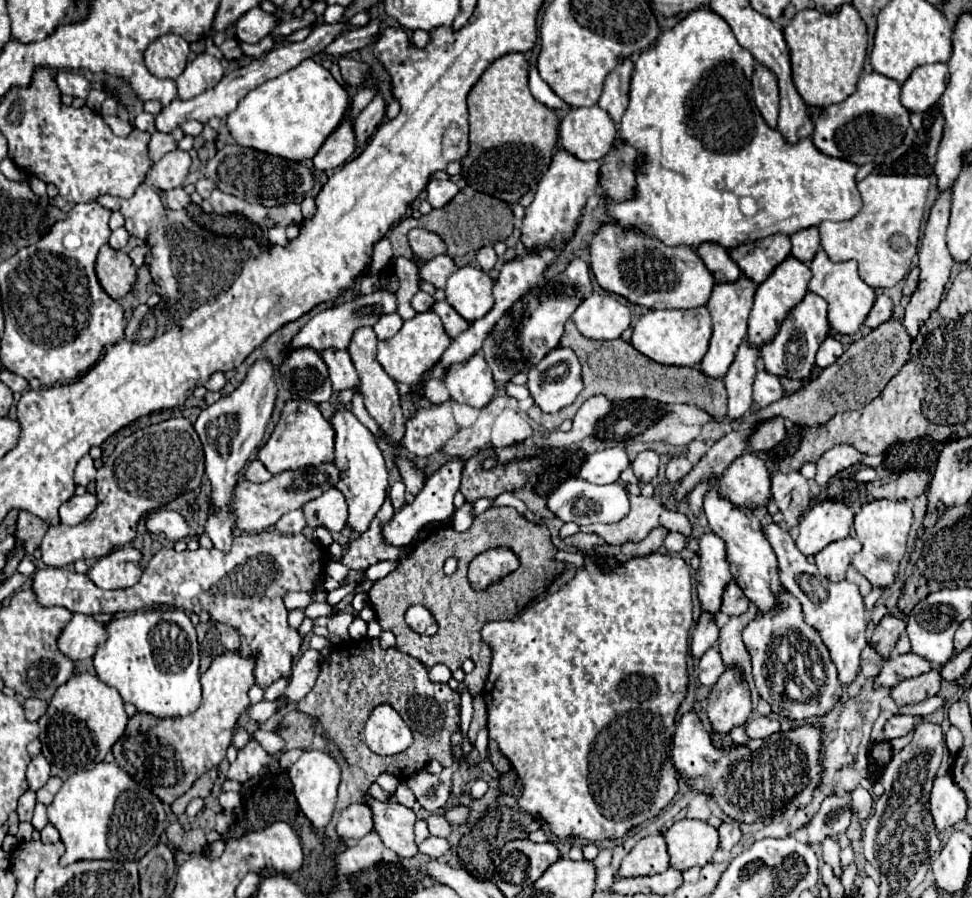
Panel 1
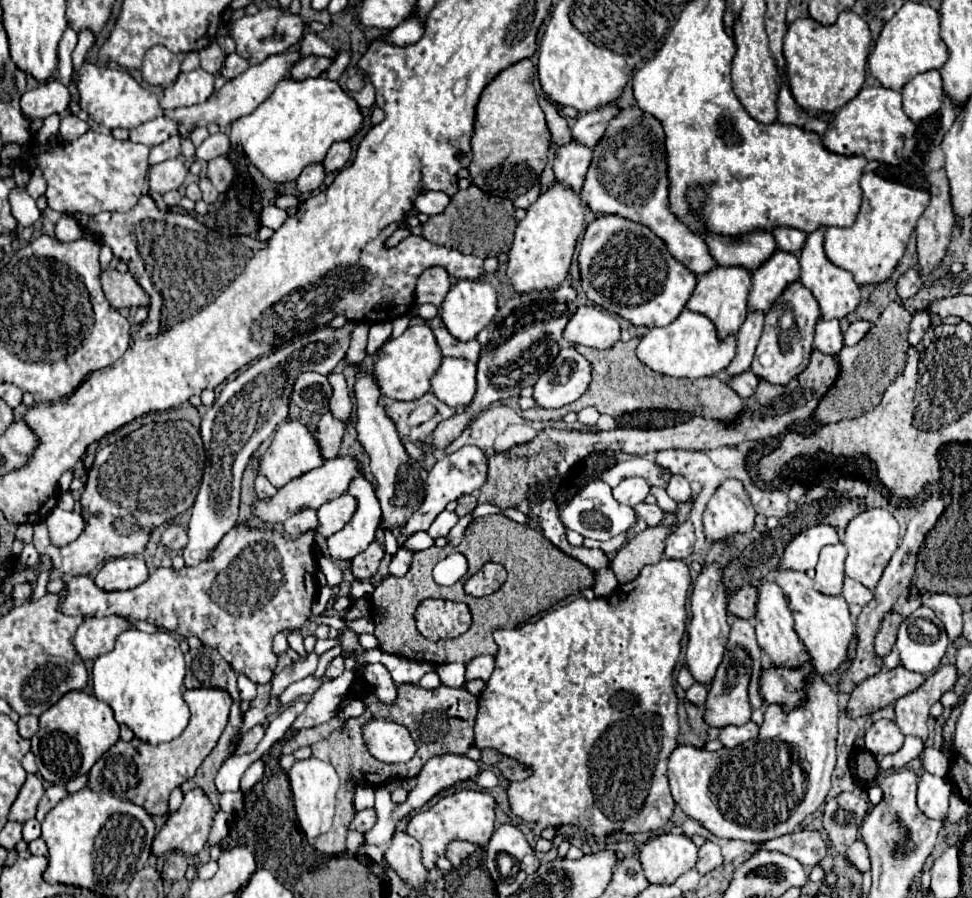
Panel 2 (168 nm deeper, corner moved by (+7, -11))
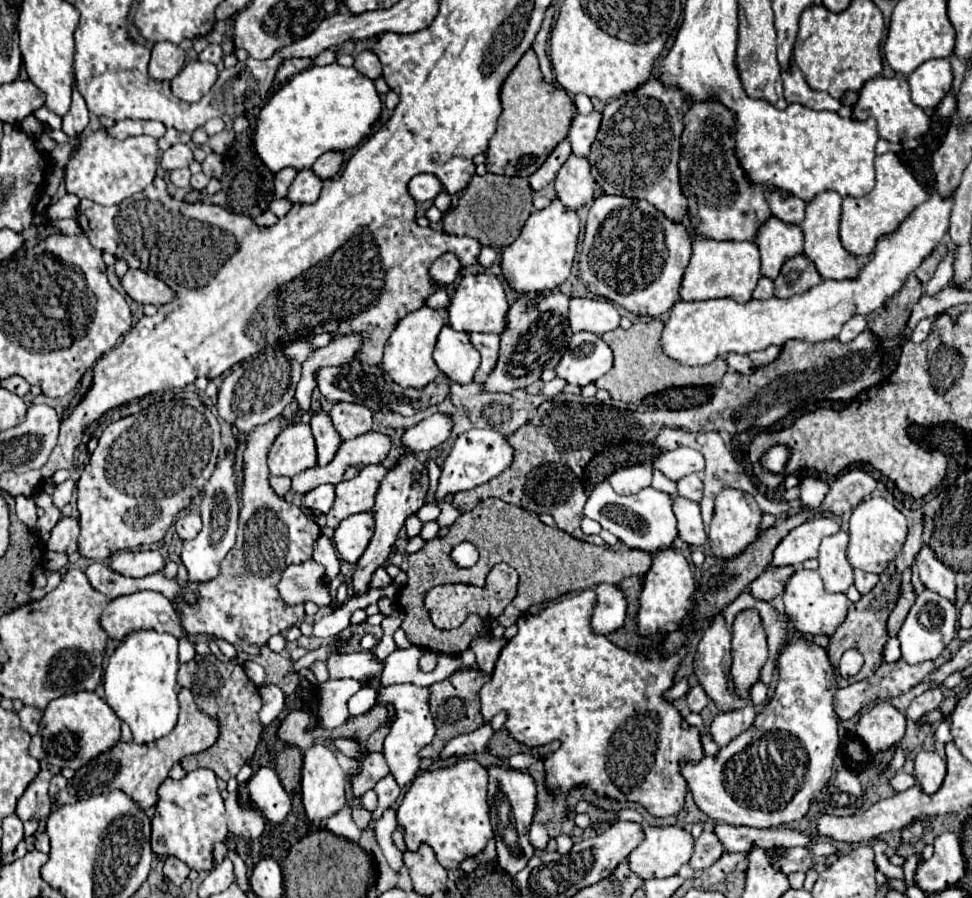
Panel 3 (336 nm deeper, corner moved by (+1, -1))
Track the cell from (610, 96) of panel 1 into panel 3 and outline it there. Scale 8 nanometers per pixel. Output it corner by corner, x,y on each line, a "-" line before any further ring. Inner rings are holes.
593,110
591,114
575,114
573,122
571,122
571,130
569,130
569,140
571,140
571,148
573,154
581,154
581,156
589,156
589,148
597,136
601,124
601,112

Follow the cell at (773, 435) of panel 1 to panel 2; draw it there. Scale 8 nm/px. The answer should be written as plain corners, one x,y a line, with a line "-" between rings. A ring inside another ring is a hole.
631,338
629,342
619,340
607,350
575,346
593,364
593,382
591,382
589,390
579,400
575,400
573,404
567,404
563,408
545,410
545,408
537,406
537,408
521,412
521,416
525,420
547,422
547,420
559,420
569,410
579,412
585,406
595,406
601,414
609,414
609,416
621,416
625,412
635,412
635,410
643,410
643,408
671,408
671,410
685,410
685,412
701,414
705,418
731,422
737,418
737,414
743,412
743,408
745,408
743,400
737,396
737,392
725,380
721,380
717,376
687,380
687,378
671,378
671,376
657,374
635,356
637,346
639,346
639,338

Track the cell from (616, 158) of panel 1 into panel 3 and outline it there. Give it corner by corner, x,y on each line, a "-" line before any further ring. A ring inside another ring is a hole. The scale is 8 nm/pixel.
649,80
633,92
635,98
619,98
605,106
601,128
591,146
589,162
595,182
605,194
617,194
627,198
643,198
663,212
669,220
685,226
693,240
705,236
691,228
691,216
687,210
687,198
679,184
679,150
683,132
683,108
685,96
679,90
665,90
661,82

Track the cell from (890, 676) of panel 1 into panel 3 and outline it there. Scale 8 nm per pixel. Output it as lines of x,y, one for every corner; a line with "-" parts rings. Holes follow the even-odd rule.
897,660
893,664
883,662
871,678
865,678
861,682
855,682
855,684
851,684
847,688
839,688
837,690
837,694
835,694
835,710
837,710
837,716
841,720
849,720
855,714
859,714
863,708
867,708
869,704
873,704
877,700
877,696
879,696
879,700
901,696
903,692
907,692
913,686
917,686
919,682
923,682
933,672
933,668
935,668
933,662
921,662
921,664
907,664
905,660

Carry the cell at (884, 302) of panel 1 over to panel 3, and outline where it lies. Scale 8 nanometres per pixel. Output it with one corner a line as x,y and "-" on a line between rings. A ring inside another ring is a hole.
853,316
841,330
841,334
837,336
837,340
841,342
849,342
853,340
857,334
861,334
867,328
867,318
865,316

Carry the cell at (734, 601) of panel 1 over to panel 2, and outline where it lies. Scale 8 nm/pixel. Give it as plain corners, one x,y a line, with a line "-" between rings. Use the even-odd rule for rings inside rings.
743,586
737,594
729,598
729,612
739,618
751,620
755,618
755,604
757,604
755,586

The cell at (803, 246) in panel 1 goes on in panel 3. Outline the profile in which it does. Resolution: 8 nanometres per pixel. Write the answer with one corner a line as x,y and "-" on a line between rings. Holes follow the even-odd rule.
767,194
771,214
787,224
801,224
805,220
805,202
791,194

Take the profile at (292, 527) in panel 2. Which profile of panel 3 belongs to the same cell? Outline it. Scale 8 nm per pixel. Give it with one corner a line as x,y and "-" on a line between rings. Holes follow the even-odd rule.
317,486
315,490
311,490
309,494
303,496
301,506
309,508
309,510
317,510
321,514
327,514
329,508
333,506
335,500
335,486

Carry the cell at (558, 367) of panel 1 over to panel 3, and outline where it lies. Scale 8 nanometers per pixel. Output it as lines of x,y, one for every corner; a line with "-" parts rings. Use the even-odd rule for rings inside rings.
591,332
571,336
569,348
557,364
555,372
561,380
573,386
587,386
601,378
613,366
613,354
605,342

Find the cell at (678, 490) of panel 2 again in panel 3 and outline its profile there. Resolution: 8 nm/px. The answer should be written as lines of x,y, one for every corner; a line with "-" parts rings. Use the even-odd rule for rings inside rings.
689,474
685,478
681,478
677,482
677,492
679,496
683,498
689,498
693,502
699,502
701,496
703,496
703,484
701,484
701,478
697,474

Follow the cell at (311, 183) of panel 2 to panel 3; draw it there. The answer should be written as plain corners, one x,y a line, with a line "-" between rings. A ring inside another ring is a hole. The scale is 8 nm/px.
311,168
299,170
293,184
289,186
287,198
291,202
315,202
321,194
321,186
323,186
323,180

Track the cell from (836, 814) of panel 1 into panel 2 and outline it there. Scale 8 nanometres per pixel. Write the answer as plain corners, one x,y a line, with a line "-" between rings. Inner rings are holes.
795,830
791,834
785,834
775,840
767,840
763,844
759,844
759,850
777,850
777,852
783,852
783,854
799,860
803,866
813,868
823,860
827,846
825,846
823,838
819,836
819,832

